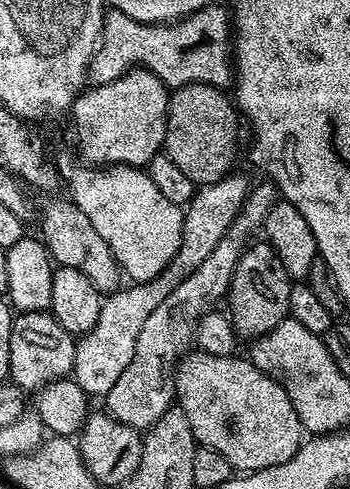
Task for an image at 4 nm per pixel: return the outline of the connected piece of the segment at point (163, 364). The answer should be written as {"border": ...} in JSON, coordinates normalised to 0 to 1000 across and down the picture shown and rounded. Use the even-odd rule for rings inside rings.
{"border":[[[740,382],[731,391],[726,384],[714,393],[700,417],[703,436],[686,438],[649,481],[591,515],[569,548],[537,571],[517,573],[506,591],[494,591],[494,599],[483,599],[483,607],[471,607],[471,616],[414,648],[403,689],[391,689],[391,714],[380,714],[380,738],[357,746],[357,763],[346,763],[334,787],[323,787],[300,812],[303,838],[334,861],[389,877],[429,877],[474,840],[491,838],[506,744],[537,724],[543,710],[534,708],[560,699],[560,663],[586,642],[591,609],[651,601],[671,546],[711,497],[706,479],[749,466],[766,431],[789,413],[789,393],[763,382]]]}

